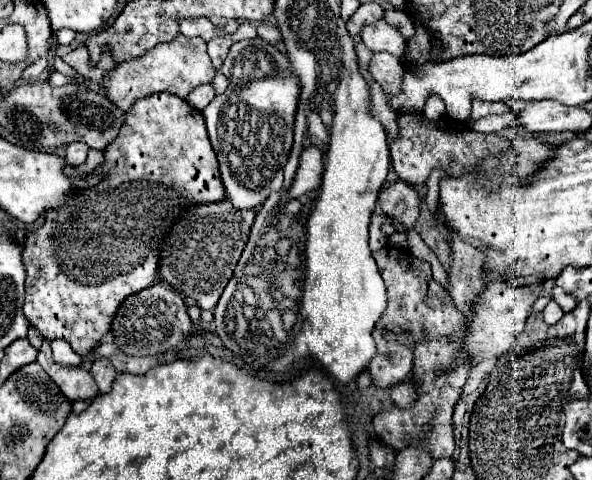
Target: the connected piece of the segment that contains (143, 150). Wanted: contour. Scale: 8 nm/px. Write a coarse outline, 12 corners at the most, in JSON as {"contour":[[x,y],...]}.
{"contour":[[141,98],[27,234],[25,318],[87,356],[221,202],[201,112]]}

